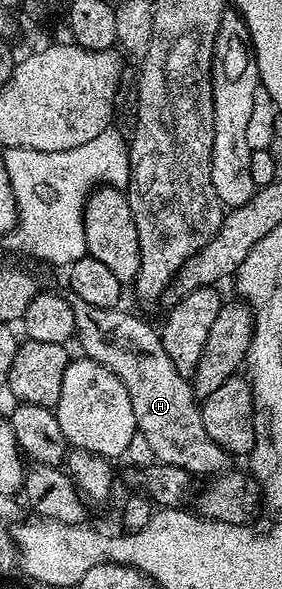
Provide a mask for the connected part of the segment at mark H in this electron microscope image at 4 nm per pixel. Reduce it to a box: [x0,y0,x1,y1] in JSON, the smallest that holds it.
[69,296,231,476]

